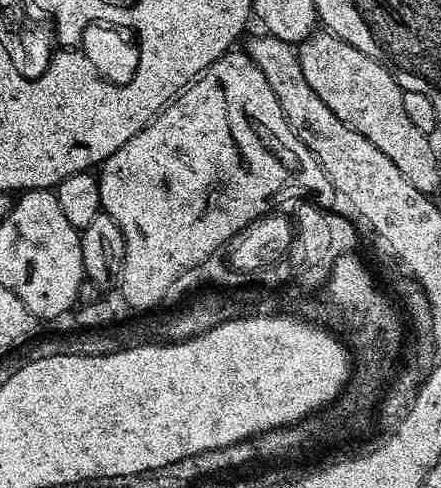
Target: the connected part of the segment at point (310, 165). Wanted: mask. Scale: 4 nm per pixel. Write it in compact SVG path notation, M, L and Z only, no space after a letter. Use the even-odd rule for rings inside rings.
M243 51L227 52L215 63L208 65L205 72L176 98L175 103L166 105L149 124L143 126L131 139L127 139L127 143L123 143L123 147L119 147L115 155L111 155L100 165L97 183L101 208L108 217L115 219L115 223L119 223L119 231L123 231L125 240L125 267L119 278L121 293L131 308L145 309L141 311L158 308L157 297L164 293L165 286L176 277L178 271L183 273L188 265L193 265L202 257L214 256L220 245L228 246L253 221L268 214L274 208L272 205L277 193L283 192L284 189L294 189L297 193L314 193L317 196L314 197L316 204L322 207L332 206L333 197L335 198L335 190L329 182L329 176L323 171L315 155L299 139L299 135L295 135L291 123L287 123L287 115L283 115L283 107L279 107L279 99L275 99L275 91L271 91L263 71L259 71L259 67L255 67L253 60Z

